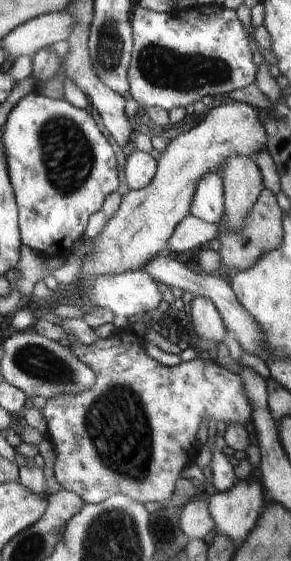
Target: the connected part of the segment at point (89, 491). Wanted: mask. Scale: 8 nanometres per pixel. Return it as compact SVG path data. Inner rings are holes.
M115 331L115 333L107 338L99 338L96 342L87 345L79 340L79 338L73 337L70 340L69 347L73 351L73 355L77 356L77 359L81 359L85 365L89 365L95 373L95 385L87 391L81 391L81 393L73 393L73 395L59 395L55 399L49 399L46 403L46 407L43 409L44 416L49 423L49 440L55 446L57 451L56 457L56 475L57 481L60 482L62 487L67 491L71 491L81 497L85 504L97 504L101 503L111 497L113 494L122 493L139 502L148 503L149 501L167 501L173 493L173 487L175 487L175 481L177 477L181 475L183 471L183 463L187 465L187 451L185 451L185 445L189 447L193 441L195 441L195 435L199 431L199 427L203 423L207 423L213 432L213 415L215 415L215 423L225 423L225 425L239 424L241 426L247 421L255 419L255 406L253 405L252 398L248 396L247 386L245 385L244 378L241 374L232 373L231 371L223 368L218 363L203 363L201 359L195 358L190 362L182 362L174 367L165 367L151 356L147 355L145 351L143 340L138 337L133 331Z

